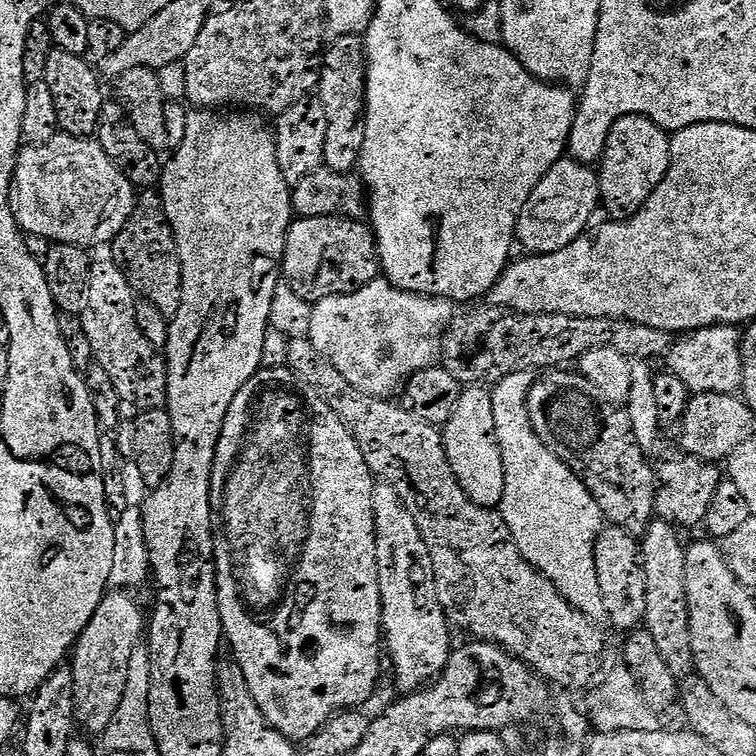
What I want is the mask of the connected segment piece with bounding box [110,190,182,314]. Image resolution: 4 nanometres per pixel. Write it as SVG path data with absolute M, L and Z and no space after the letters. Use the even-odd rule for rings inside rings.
M148 190L148 200L140 212L132 212L125 226L110 245L111 255L124 270L128 283L141 297L148 299L165 314L175 312L180 305L182 270L176 253L176 239L168 225L168 215L157 193Z

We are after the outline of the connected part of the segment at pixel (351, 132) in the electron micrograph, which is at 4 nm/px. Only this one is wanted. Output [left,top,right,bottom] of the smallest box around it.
[318,36,368,172]

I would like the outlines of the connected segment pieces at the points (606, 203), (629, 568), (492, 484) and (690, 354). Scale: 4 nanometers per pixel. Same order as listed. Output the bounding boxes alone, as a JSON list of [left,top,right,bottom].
[[598,116,670,220],[596,528,646,630],[442,386,506,509],[666,324,744,393]]

